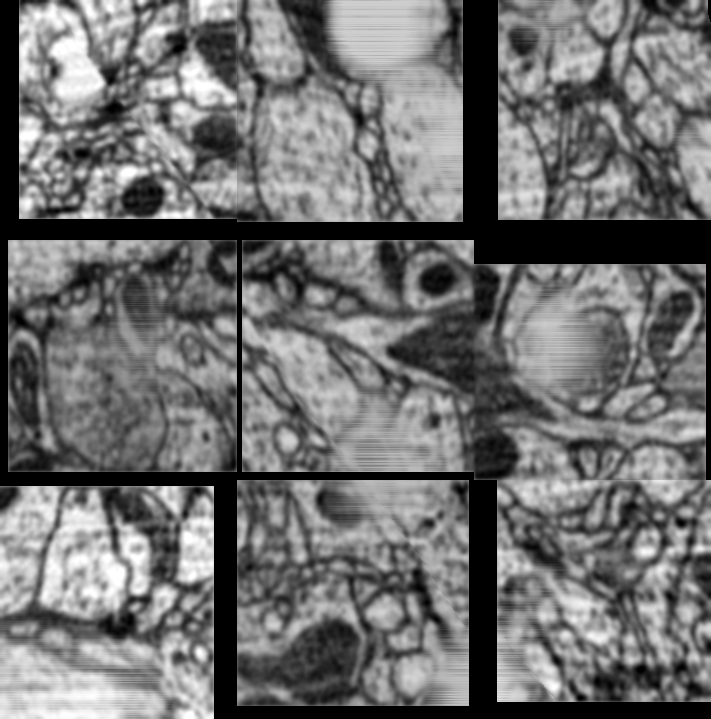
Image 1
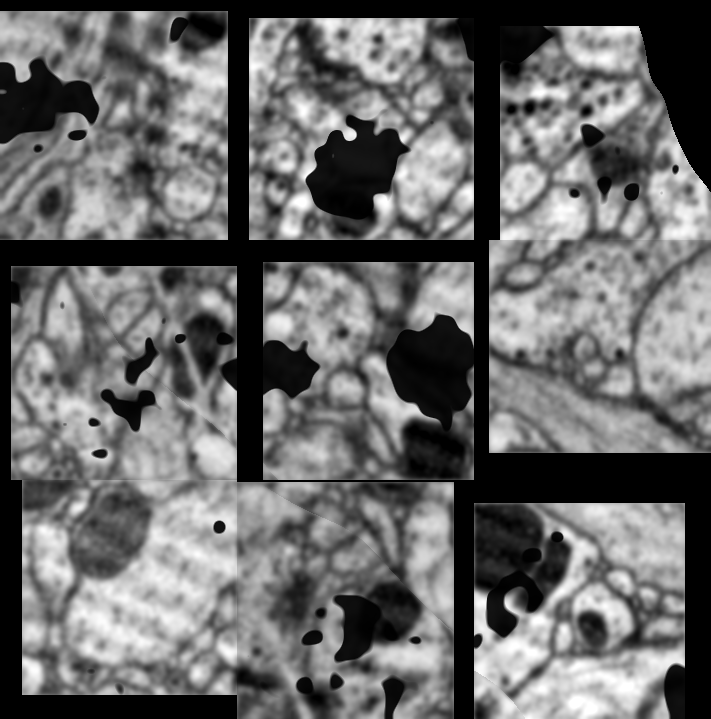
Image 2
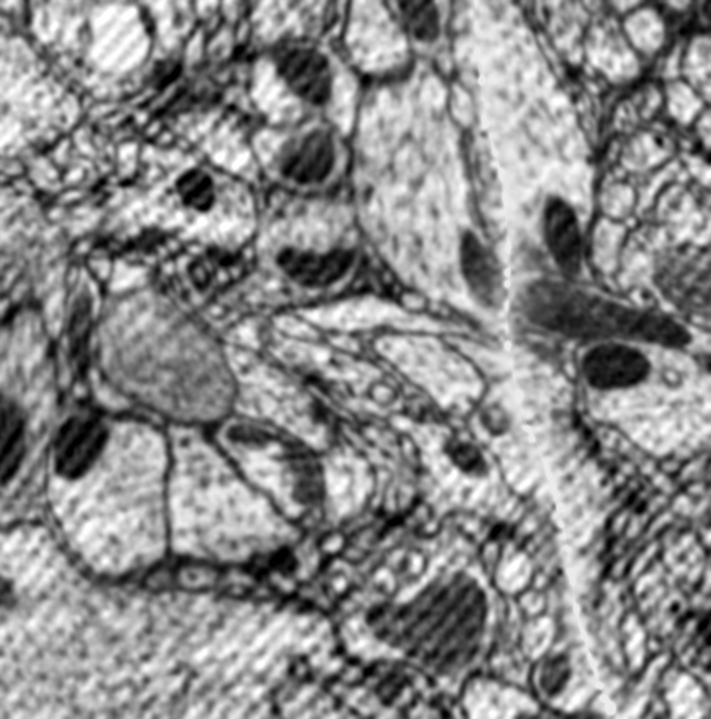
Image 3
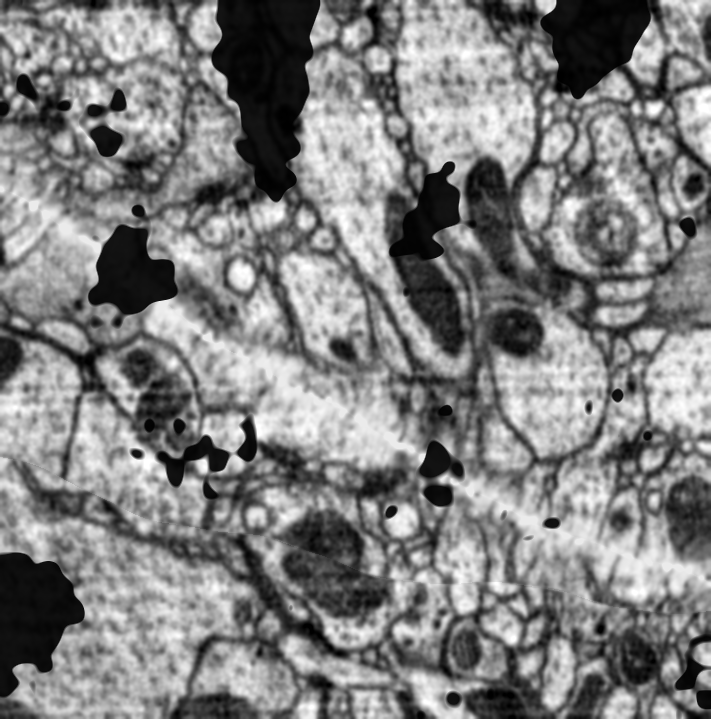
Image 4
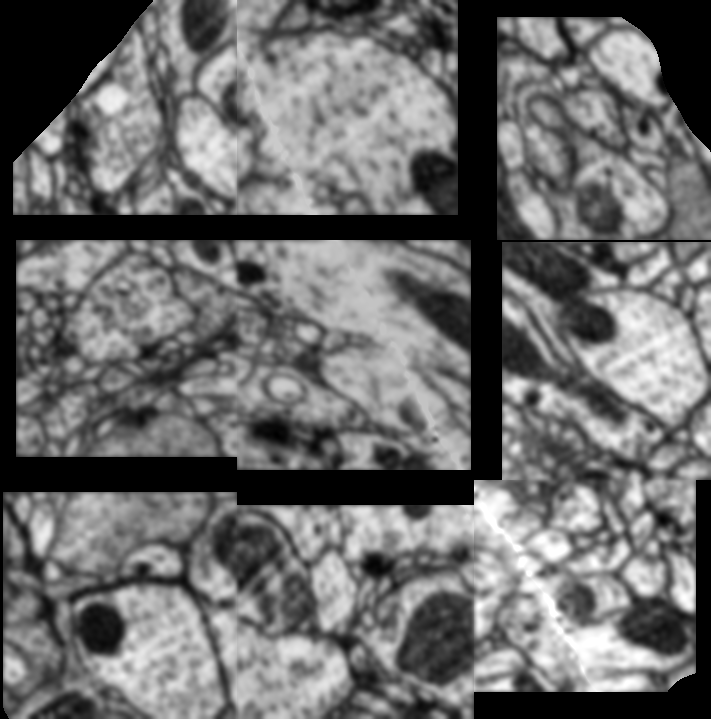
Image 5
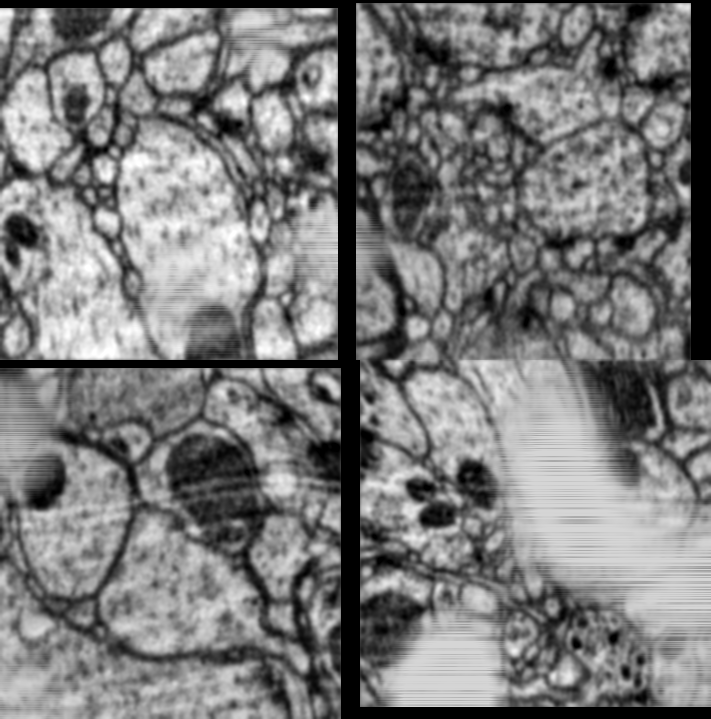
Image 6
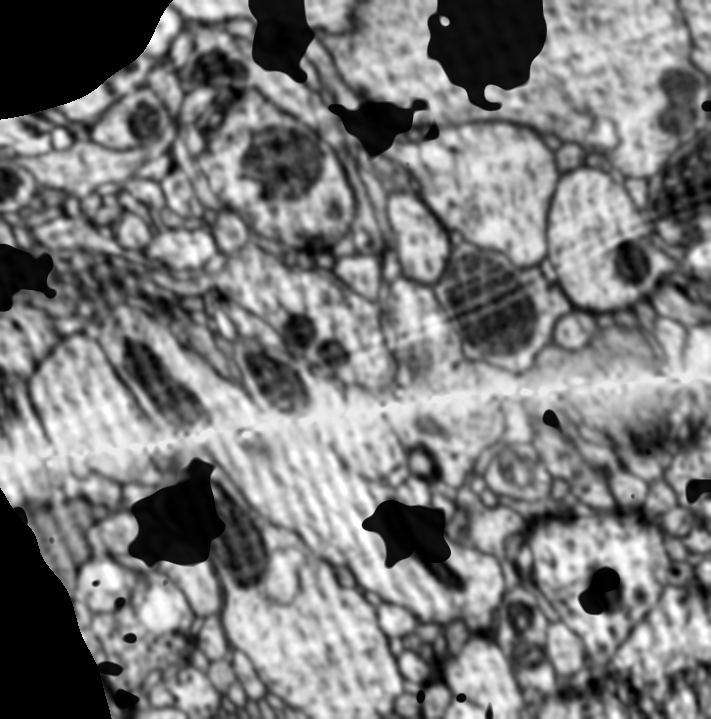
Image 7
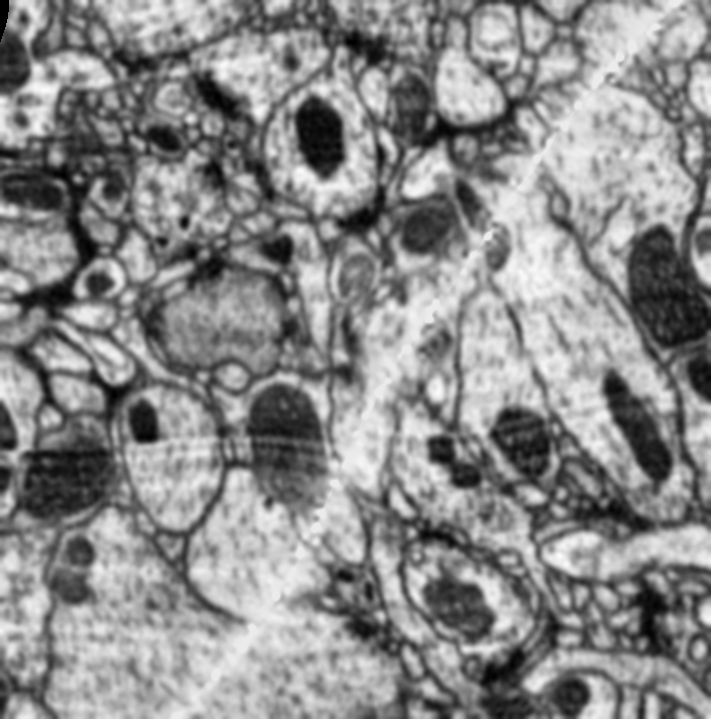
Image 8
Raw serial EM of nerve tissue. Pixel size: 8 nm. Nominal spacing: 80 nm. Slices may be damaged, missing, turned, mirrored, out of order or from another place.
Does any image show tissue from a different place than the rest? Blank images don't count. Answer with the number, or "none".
2

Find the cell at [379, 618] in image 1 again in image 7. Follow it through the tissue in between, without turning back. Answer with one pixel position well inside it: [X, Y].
[178, 248]

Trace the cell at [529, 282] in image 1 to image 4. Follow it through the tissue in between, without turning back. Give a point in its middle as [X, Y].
[539, 191]

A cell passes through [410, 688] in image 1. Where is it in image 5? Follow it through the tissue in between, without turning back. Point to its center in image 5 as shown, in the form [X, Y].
[552, 543]

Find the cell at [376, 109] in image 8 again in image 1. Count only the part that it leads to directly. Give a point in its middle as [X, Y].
[223, 66]

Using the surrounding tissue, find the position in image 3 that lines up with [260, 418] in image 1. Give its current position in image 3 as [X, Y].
[350, 381]

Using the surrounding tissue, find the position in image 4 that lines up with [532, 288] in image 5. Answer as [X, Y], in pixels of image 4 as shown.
[493, 283]

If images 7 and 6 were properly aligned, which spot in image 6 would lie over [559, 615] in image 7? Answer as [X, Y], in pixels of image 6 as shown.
[656, 159]

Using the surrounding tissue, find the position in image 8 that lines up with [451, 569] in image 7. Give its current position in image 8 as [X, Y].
[456, 195]

